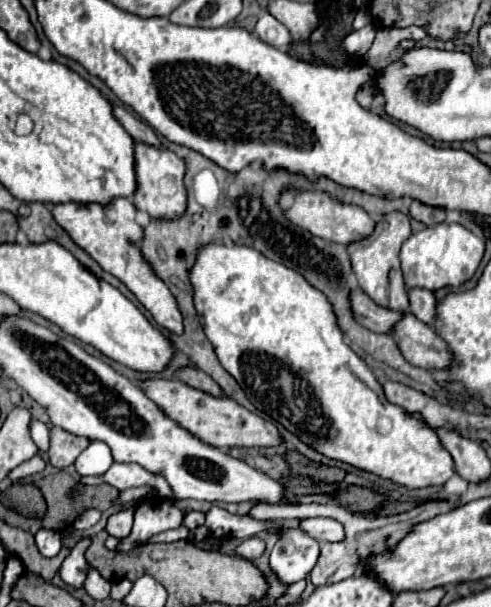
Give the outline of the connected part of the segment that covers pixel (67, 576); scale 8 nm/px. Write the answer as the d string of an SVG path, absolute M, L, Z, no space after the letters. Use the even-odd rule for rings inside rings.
M83 538L75 544L75 548L71 550L71 554L63 560L59 576L65 584L73 586L73 588L83 588L85 584L85 574L89 570L89 564L85 560L85 548L91 544L89 538Z

